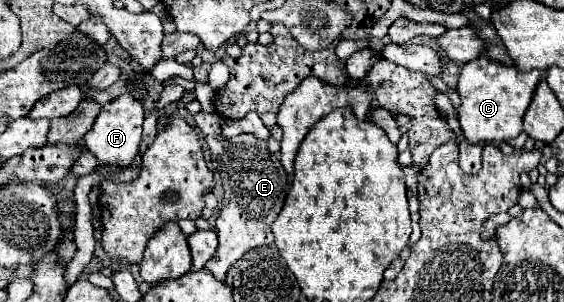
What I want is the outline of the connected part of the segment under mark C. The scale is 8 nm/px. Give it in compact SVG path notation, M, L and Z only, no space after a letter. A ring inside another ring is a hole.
M487 58L471 60L463 66L459 74L457 92L461 98L461 106L457 108L457 120L463 132L463 138L469 144L479 142L505 142L523 132L523 114L531 102L531 96L541 80L543 72L529 70L517 72L513 66L495 64Z

